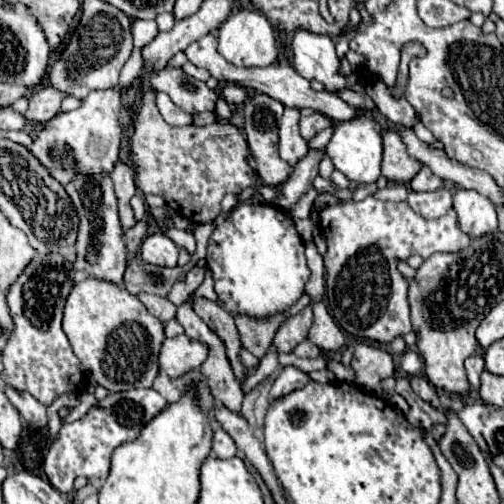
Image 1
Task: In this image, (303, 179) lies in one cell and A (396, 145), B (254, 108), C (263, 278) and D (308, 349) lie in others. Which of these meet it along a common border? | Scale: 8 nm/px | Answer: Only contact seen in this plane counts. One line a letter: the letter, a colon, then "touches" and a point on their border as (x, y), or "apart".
A: apart
B: touches (288, 176)
C: touches (279, 208)
D: apart

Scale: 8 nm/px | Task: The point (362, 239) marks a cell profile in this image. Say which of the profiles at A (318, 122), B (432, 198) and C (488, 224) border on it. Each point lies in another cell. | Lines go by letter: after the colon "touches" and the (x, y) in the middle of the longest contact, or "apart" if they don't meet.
A: apart
B: touches (425, 216)
C: touches (459, 224)

